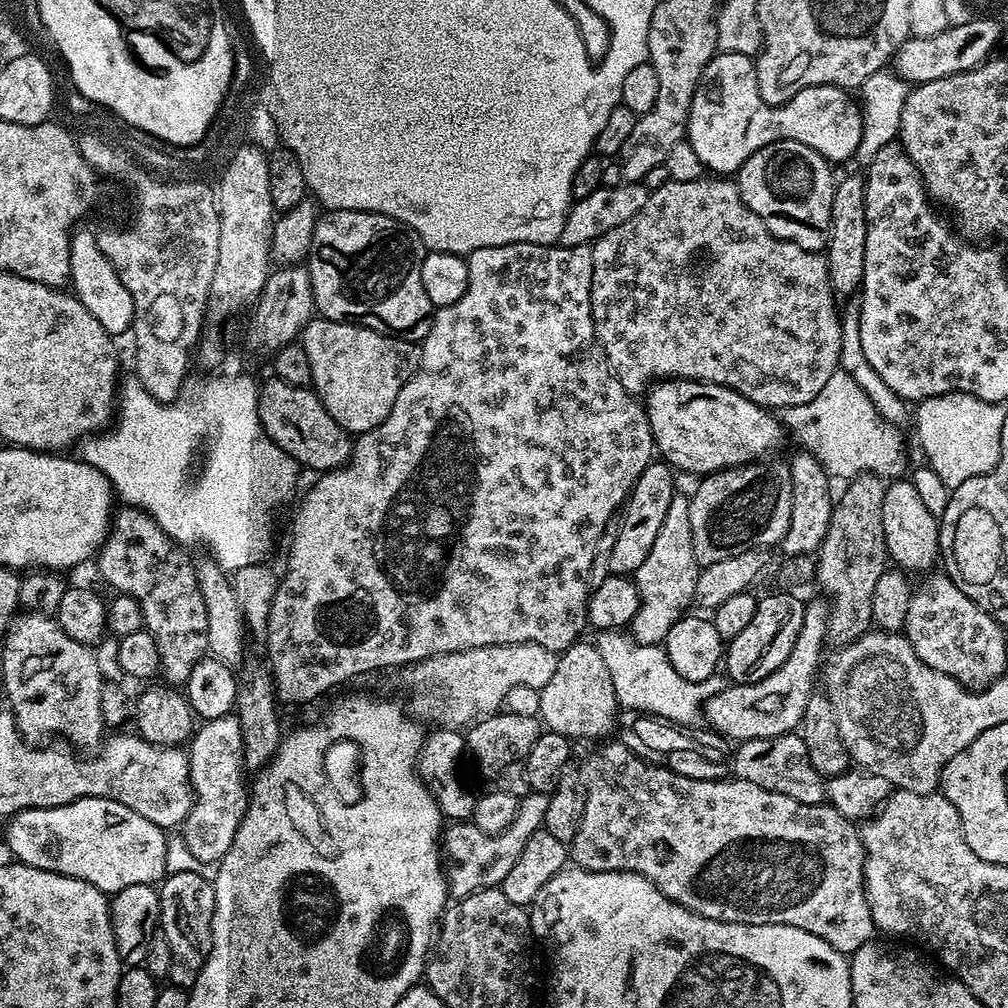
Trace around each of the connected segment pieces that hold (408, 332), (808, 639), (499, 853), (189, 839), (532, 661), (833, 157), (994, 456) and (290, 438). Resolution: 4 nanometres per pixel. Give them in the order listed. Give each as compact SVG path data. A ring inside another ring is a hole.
M345 208L325 211L317 219L314 226L314 238L310 242L310 250L308 251L306 261L306 267L310 274L310 282L312 283L314 302L316 303L315 311L325 320L333 320L334 322L342 322L343 324L357 324L358 326L369 328L375 332L381 332L387 336L398 336L401 340L423 342L428 336L428 319L434 312L430 298L426 298L426 290L422 290L423 261L422 245L420 239L416 237L415 230L408 227L407 224L403 224L400 220L383 216L377 212L355 212L354 210L346 210Z
M809 599L804 605L802 630L798 630L798 638L794 638L794 650L790 650L790 658L786 658L786 662L782 662L774 674L762 678L762 682L732 684L711 696L702 709L703 719L708 719L707 727L732 742L795 733L806 710L806 702L810 702L817 687L818 673L822 668L820 655L824 652L827 640L828 605L823 599Z
M531 791L519 797L514 822L501 832L483 832L471 822L449 823L442 832L442 871L448 878L449 893L459 898L479 892L481 888L499 886L502 878L510 874L514 862L518 862L518 854L522 854L530 834L543 825L547 805L548 796L543 792Z
M233 714L203 721L193 731L186 751L192 779L192 805L190 814L184 819L182 835L195 858L206 863L219 862L230 846L234 846L234 834L238 834L250 795L246 780L244 784L246 769L238 716Z
M495 644L417 660L399 669L398 676L408 691L407 711L417 721L429 720L432 726L460 730L501 711L500 703L515 688L544 688L554 675L557 659L557 653L546 650L546 646Z
M718 52L703 70L703 78L691 100L690 114L685 128L686 140L694 148L705 169L714 174L728 176L739 171L758 149L765 148L775 141L796 141L810 146L831 163L838 164L855 155L862 136L861 114L857 99L847 90L832 84L819 84L807 87L794 94L784 104L767 103L758 90L758 76L755 61L746 55L733 52Z
M951 392L945 396L935 396L934 398L924 399L917 403L916 416L914 418L914 426L916 428L916 436L918 442L927 458L927 467L934 470L934 474L938 474L938 478L942 478L942 482L946 482L946 486L951 490L962 486L962 482L966 482L970 478L978 478L979 476L985 476L986 473L992 471L996 467L997 462L1000 460L1000 443L1002 442L1002 422L1006 419L1006 412L1004 412L1005 405L1003 403L991 404L985 400L979 400L974 398L970 394L965 392Z
M269 378L259 385L256 401L265 434L305 469L317 468L320 474L331 472L343 466L352 455L353 437L341 424L334 422L311 387L302 388L285 380Z

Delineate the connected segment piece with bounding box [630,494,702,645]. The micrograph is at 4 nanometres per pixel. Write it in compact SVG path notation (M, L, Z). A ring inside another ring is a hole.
M677 494L666 509L666 519L662 521L662 527L658 529L658 534L654 538L654 546L650 546L650 554L642 566L634 574L638 594L640 595L640 605L638 614L634 614L630 625L630 635L633 640L640 644L663 645L664 639L670 634L670 626L678 622L689 611L688 607L693 607L695 601L695 587L702 566L694 558L694 538L690 530L690 499L687 495Z

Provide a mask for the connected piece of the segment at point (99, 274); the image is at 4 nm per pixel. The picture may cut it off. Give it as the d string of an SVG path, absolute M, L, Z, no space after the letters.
M77 227L70 237L72 257L70 288L82 302L82 306L86 306L86 310L90 310L94 318L98 318L98 326L102 326L102 330L106 330L109 337L117 338L116 336L122 335L123 332L127 333L131 329L134 318L134 298L130 298L130 290L122 286L122 278L114 274L114 266L110 266L106 254L98 250L96 232L83 227Z

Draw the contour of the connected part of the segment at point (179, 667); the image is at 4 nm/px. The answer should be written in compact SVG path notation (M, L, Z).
M124 506L113 515L108 536L100 546L100 551L94 563L100 571L100 576L116 588L117 593L133 596L138 602L140 613L144 616L144 628L152 636L152 643L160 655L159 675L163 683L169 686L180 686L190 678L190 670L198 661L205 659L208 652L206 632L206 604L202 600L202 590L198 590L196 567L183 547L170 539L166 530L162 530L160 523L150 513L140 508Z

